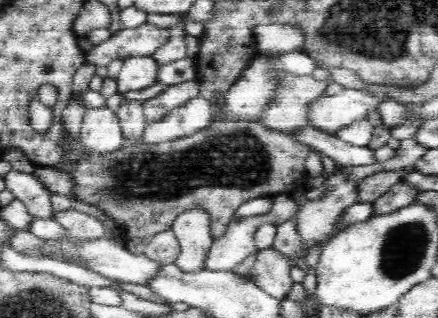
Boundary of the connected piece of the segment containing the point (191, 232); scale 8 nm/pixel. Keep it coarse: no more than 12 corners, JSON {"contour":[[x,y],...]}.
{"contour":[[202,206],[181,213],[171,227],[181,245],[174,265],[204,270],[214,241]]}

